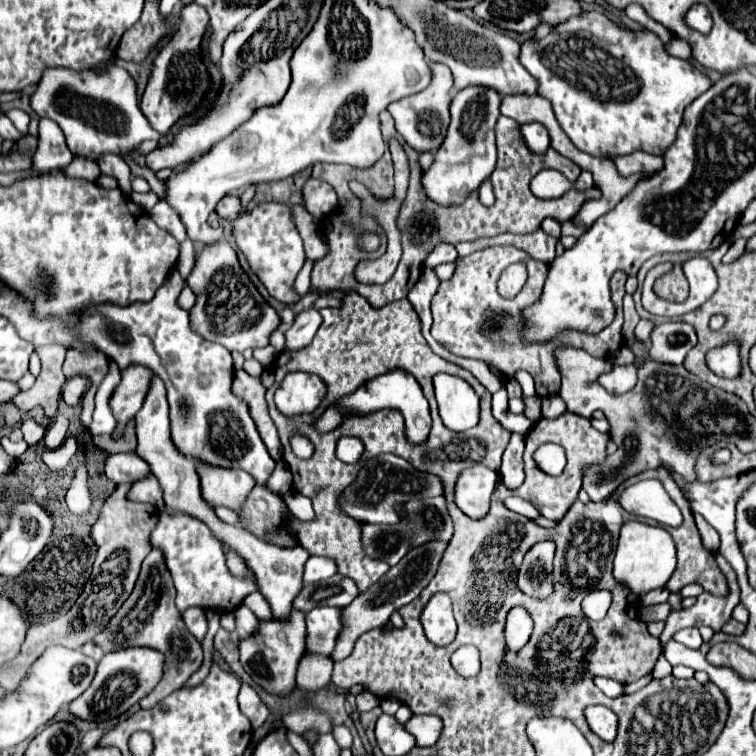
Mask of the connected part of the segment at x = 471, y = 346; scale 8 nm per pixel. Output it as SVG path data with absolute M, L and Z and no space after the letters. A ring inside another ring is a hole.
M490 247L476 251L468 257L456 259L456 271L450 281L442 281L434 301L432 301L432 337L444 345L448 351L472 359L480 359L486 363L492 363L498 367L506 377L512 377L518 369L526 369L534 377L536 395L552 395L560 389L560 371L554 363L554 347L566 345L566 347L582 347L590 355L596 357L610 357L616 353L622 345L622 297L625 296L625 283L628 275L624 271L616 271L616 275L610 281L612 287L612 301L616 305L616 317L610 327L606 327L598 335L578 333L570 331L568 335L560 335L560 339L554 339L552 343L537 343L524 345L518 339L522 339L522 323L520 315L525 307L534 304L541 295L545 280L548 275L549 265L542 261L534 261L522 251L514 247ZM514 261L526 261L528 265L528 279L520 292L512 299L504 299L497 291L498 277Z

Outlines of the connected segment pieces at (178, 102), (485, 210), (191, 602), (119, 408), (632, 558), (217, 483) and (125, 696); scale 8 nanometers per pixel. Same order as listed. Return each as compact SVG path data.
M188 3L178 9L178 23L174 25L174 31L170 39L162 45L158 55L152 61L150 77L146 91L142 95L142 113L148 117L150 125L158 133L170 131L170 127L184 115L188 115L188 107L196 107L208 91L208 73L206 73L206 63L202 61L202 51L200 51L200 41L202 33L208 25L208 13L204 7L198 3Z
M382 111L380 123L382 123L384 141L388 141L390 137L396 137L402 143L402 147L408 155L410 185L408 185L408 193L406 193L406 199L402 201L402 209L400 209L400 215L398 215L398 229L402 231L404 251L416 251L416 253L420 253L420 257L426 257L430 253L430 249L438 243L456 245L460 241L472 241L472 239L480 239L480 237L494 237L494 235L502 235L502 233L532 233L532 231L540 229L540 223L546 217L552 217L560 223L570 221L586 201L598 199L602 195L600 189L592 187L588 191L578 191L578 193L576 193L576 189L570 189L562 197L550 199L550 201L542 201L542 199L534 197L532 191L530 191L530 179L536 173L540 173L542 169L552 167L552 169L560 171L568 181L576 181L576 177L580 175L580 169L576 167L576 163L562 157L554 149L548 149L544 155L530 153L522 143L522 137L518 133L518 123L514 119L500 117L498 123L496 123L498 163L496 163L496 169L492 173L492 189L494 189L494 197L496 197L494 205L484 207L478 201L478 193L472 193L460 207L440 207L440 205L432 203L426 197L426 193L422 191L422 183L420 183L422 171L418 167L418 153L412 147L408 147L404 143L404 139L398 135L398 131L394 129L394 119L388 115L388 111Z
M159 512L158 525L150 533L152 549L160 549L176 587L176 607L216 607L220 611L236 609L246 595L256 591L252 579L236 579L226 567L224 545L197 519L176 513Z
M130 365L120 371L122 379L118 387L114 389L114 395L110 397L110 409L112 415L118 421L118 427L112 433L112 439L120 439L126 425L132 421L132 417L142 407L142 401L146 397L146 391L150 387L152 371L144 365Z
M626 521L620 529L620 539L614 557L616 581L628 585L638 597L652 589L664 587L676 569L676 547L670 533L662 527L652 527L640 521Z
M198 463L198 475L202 485L202 497L212 507L228 507L234 513L242 511L246 495L256 485L256 479L240 469L220 469L206 463Z
M130 647L124 651L108 653L98 663L98 671L92 685L78 699L74 699L74 703L70 703L68 711L84 721L94 721L94 723L114 721L158 685L162 669L164 669L162 655L146 647Z

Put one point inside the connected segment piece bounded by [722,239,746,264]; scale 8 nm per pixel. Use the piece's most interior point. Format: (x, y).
(736, 249)

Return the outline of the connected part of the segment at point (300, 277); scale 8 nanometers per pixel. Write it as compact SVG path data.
M306 259L300 273L297 275L294 289L300 296L304 296L311 288L310 276L313 266L314 261Z

